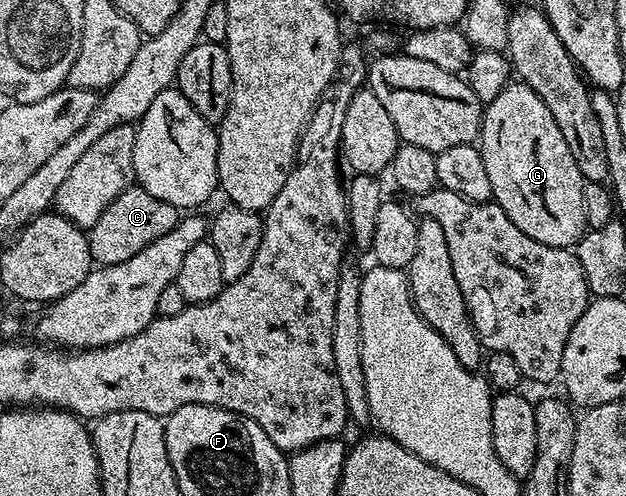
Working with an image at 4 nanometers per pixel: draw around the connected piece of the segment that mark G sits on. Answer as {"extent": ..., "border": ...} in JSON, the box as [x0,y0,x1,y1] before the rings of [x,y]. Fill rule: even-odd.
{"extent":[479,83,587,247],"border":[[[510,83],[491,104],[484,106],[479,148],[487,167],[487,179],[491,179],[492,200],[507,211],[507,219],[511,219],[523,235],[531,235],[531,239],[547,247],[576,246],[587,232],[583,207],[583,187],[587,182],[579,171],[579,163],[575,163],[575,155],[571,155],[571,147],[567,147],[567,139],[563,139],[563,131],[559,131],[551,111],[547,111],[547,105],[531,87]]]}

